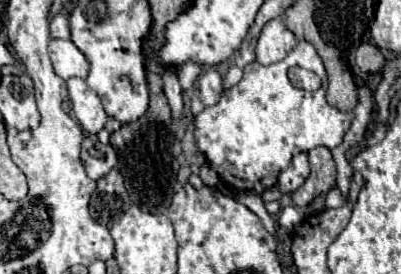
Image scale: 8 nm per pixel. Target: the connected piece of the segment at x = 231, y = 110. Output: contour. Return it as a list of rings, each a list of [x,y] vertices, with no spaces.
[[[298,41],[298,45],[278,63],[262,65],[262,63],[254,61],[254,63],[246,65],[244,77],[240,79],[240,83],[234,85],[232,89],[224,91],[222,99],[216,105],[206,107],[194,119],[196,135],[198,135],[198,149],[206,155],[206,161],[222,179],[226,179],[226,181],[238,179],[242,189],[252,189],[252,191],[262,193],[264,189],[276,185],[278,173],[284,167],[288,167],[294,153],[310,151],[310,149],[320,147],[320,145],[334,149],[342,143],[344,133],[350,129],[350,125],[354,121],[354,113],[352,111],[340,111],[340,109],[328,105],[324,99],[324,93],[326,93],[324,87],[320,87],[318,91],[304,91],[304,89],[294,87],[288,79],[288,69],[292,65],[298,65],[302,69],[310,69],[314,73],[316,73],[316,65],[318,65],[318,73],[322,75],[322,81],[326,81],[326,71],[324,71],[322,59],[320,59],[318,51],[314,49],[314,45],[308,41]]]

